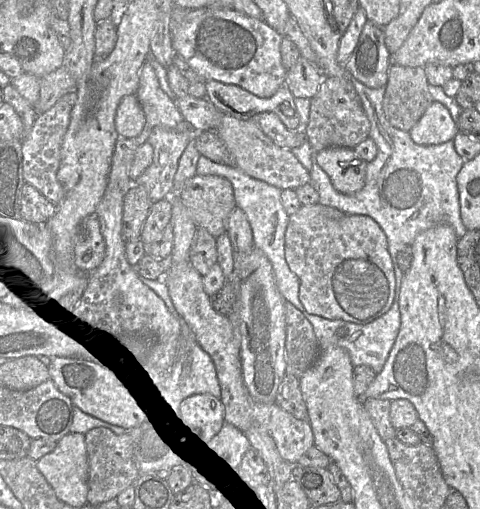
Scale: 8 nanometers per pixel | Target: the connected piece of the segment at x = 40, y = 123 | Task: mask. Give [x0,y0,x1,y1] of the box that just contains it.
[21,96,72,205]

